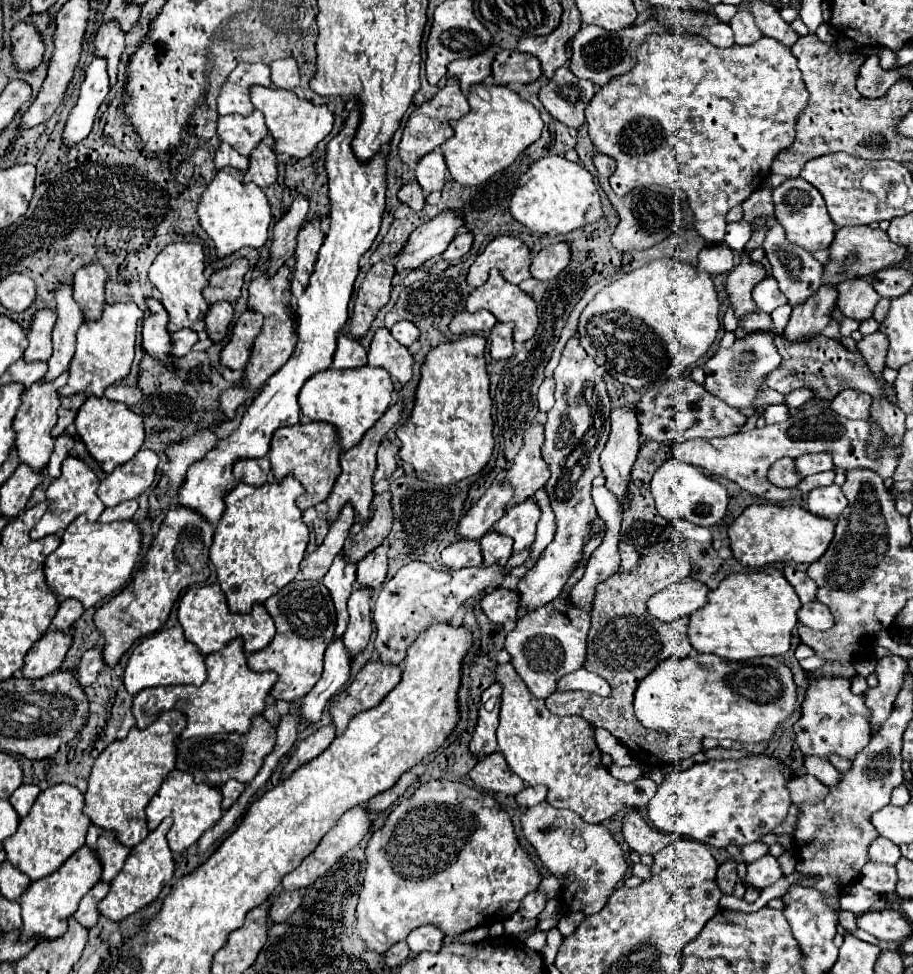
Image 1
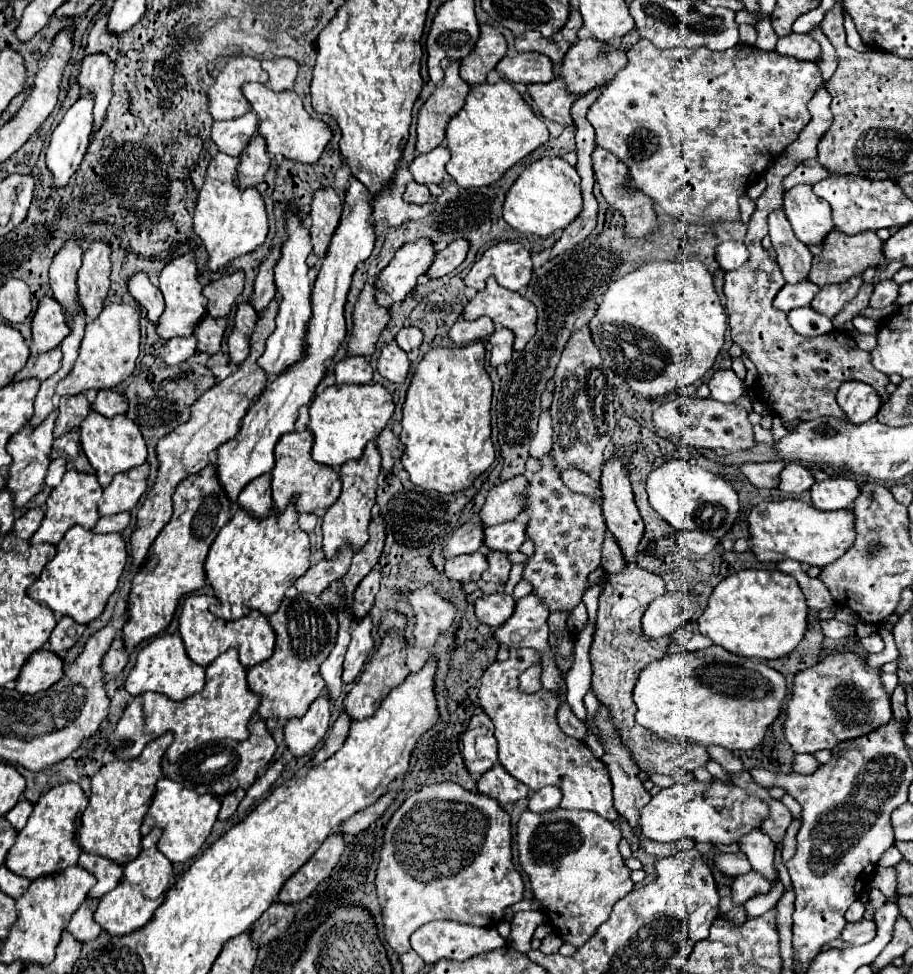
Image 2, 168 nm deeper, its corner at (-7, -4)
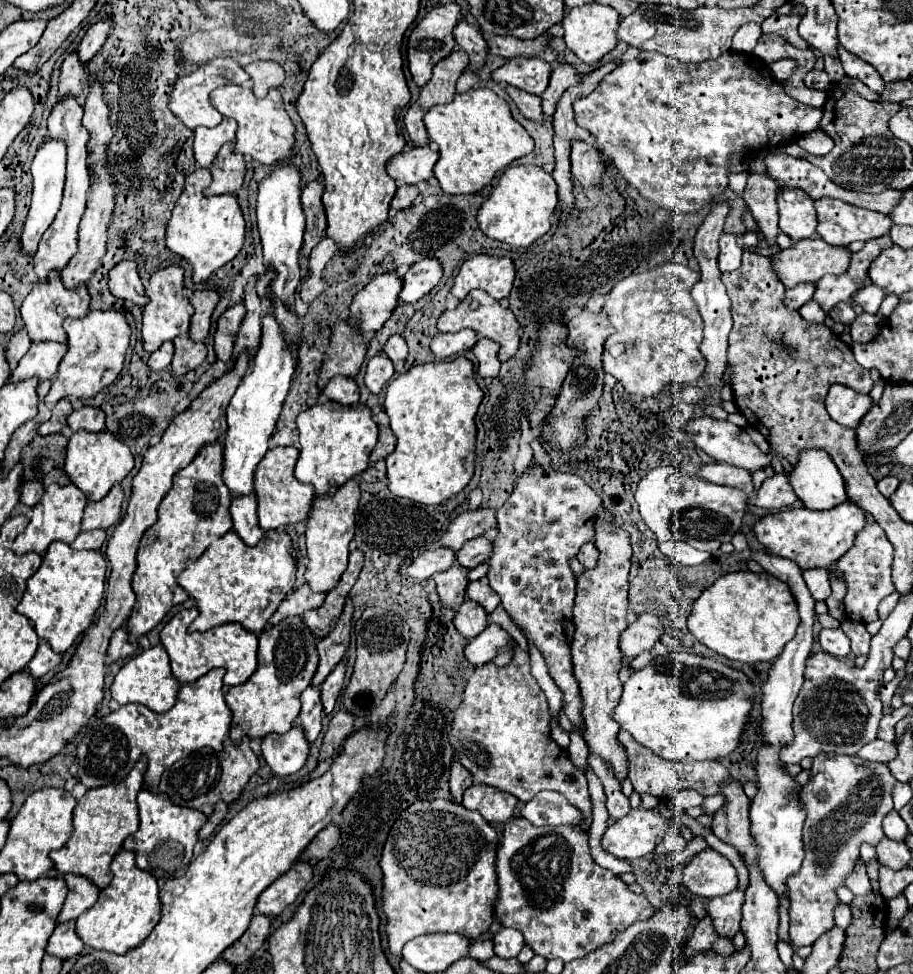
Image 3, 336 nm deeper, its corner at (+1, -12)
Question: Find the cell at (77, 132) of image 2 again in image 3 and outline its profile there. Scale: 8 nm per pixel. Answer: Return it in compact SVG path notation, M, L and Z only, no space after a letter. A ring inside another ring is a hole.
M48 139L44 143L34 161L32 161L32 179L34 179L34 189L32 189L32 203L28 209L28 217L24 221L22 233L20 233L20 251L24 255L34 255L38 249L38 243L42 239L42 233L46 227L52 223L56 217L56 211L60 207L60 195L64 189L64 143L56 143L54 139Z

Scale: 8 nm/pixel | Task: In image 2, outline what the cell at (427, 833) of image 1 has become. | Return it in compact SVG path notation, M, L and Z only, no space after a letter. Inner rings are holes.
M434 783L410 795L384 831L376 891L382 907L384 937L402 955L410 951L410 935L436 919L450 919L476 927L496 927L510 905L524 899L524 879L512 863L510 815L492 797L470 793L456 783Z

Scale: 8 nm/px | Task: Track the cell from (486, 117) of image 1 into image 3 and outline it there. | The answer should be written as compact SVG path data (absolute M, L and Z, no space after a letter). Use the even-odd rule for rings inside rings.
M470 89L466 93L458 93L450 103L446 105L434 105L424 115L424 125L428 129L430 139L438 145L438 161L434 165L434 175L440 181L440 187L444 193L476 193L484 185L492 181L496 171L506 169L514 159L524 157L532 151L532 137L524 127L512 117L508 103L498 97L492 89Z

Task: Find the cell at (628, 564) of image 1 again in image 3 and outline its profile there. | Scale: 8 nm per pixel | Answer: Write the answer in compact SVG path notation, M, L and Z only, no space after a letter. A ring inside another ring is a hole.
M584 543L576 555L576 559L586 567L586 569L592 569L596 565L596 559L598 559L598 551L594 547L594 543Z

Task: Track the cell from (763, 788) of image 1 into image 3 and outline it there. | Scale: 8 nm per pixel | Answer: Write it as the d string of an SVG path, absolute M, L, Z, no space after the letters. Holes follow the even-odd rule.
M632 809L626 817L606 827L600 843L606 853L632 861L654 851L654 847L662 841L668 825L670 821L664 819L658 809Z

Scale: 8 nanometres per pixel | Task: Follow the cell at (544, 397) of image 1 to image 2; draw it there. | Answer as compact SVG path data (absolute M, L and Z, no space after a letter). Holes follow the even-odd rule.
M550 409L540 413L540 423L536 437L530 445L530 455L542 461L542 471L534 473L528 487L528 507L524 509L530 517L528 521L528 537L536 543L536 553L526 561L524 579L528 579L536 591L544 599L550 611L574 609L584 595L586 577L600 565L602 543L606 533L606 523L602 517L602 509L586 495L572 493L560 479L554 469L552 459L548 459L548 451L552 449L552 417Z

